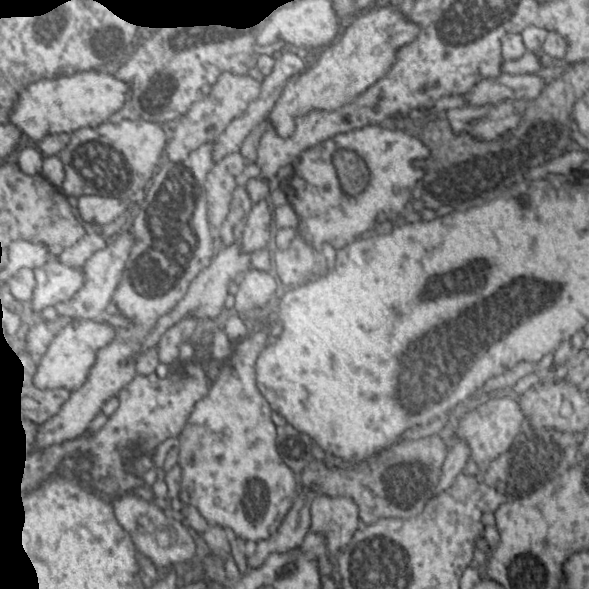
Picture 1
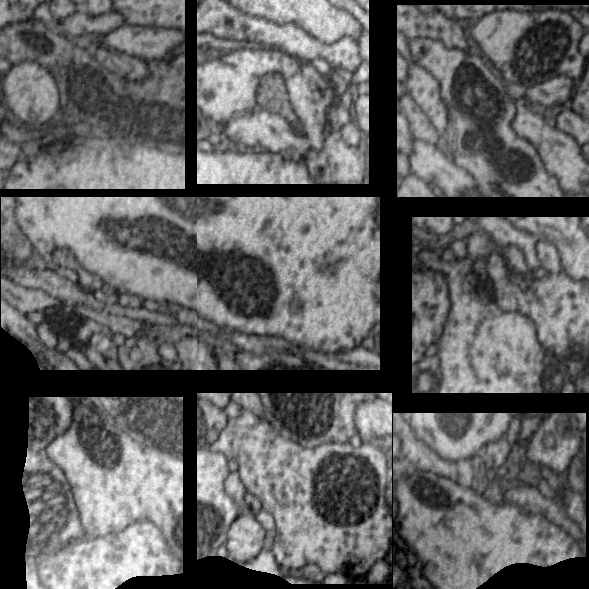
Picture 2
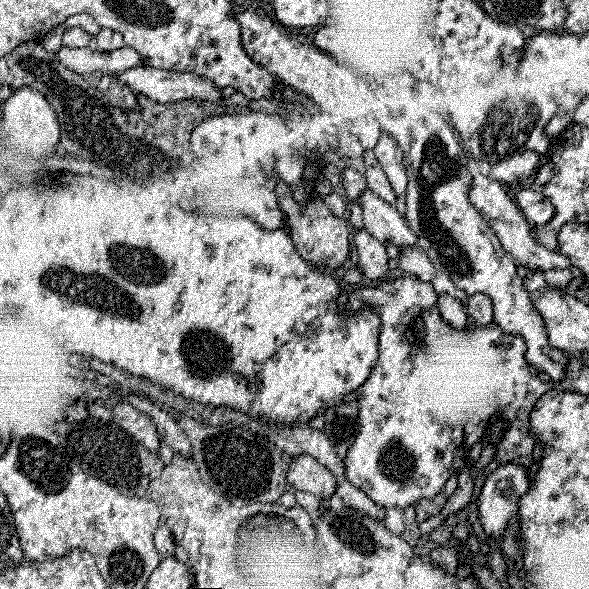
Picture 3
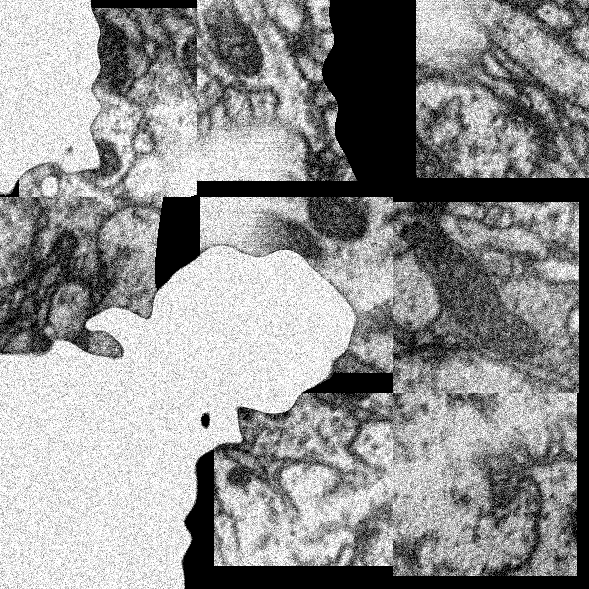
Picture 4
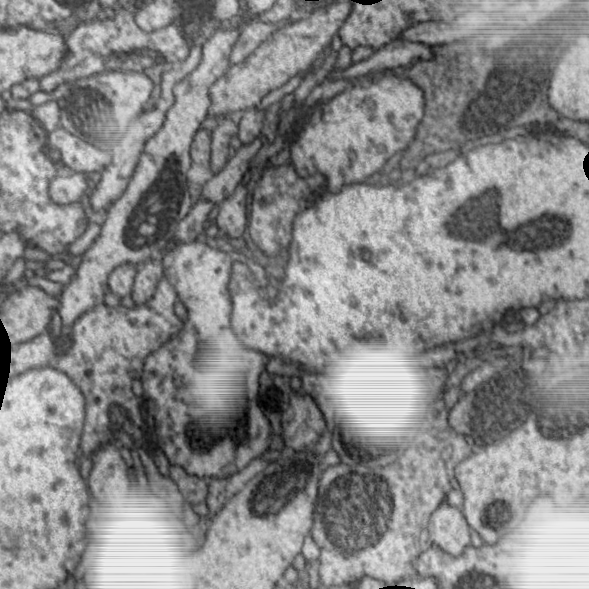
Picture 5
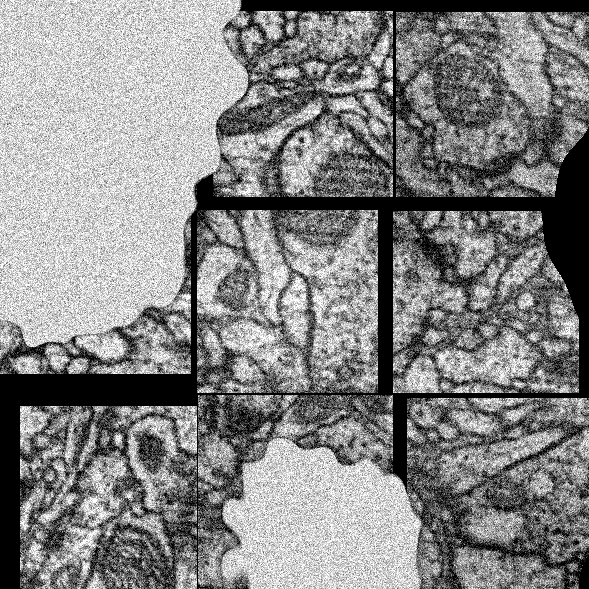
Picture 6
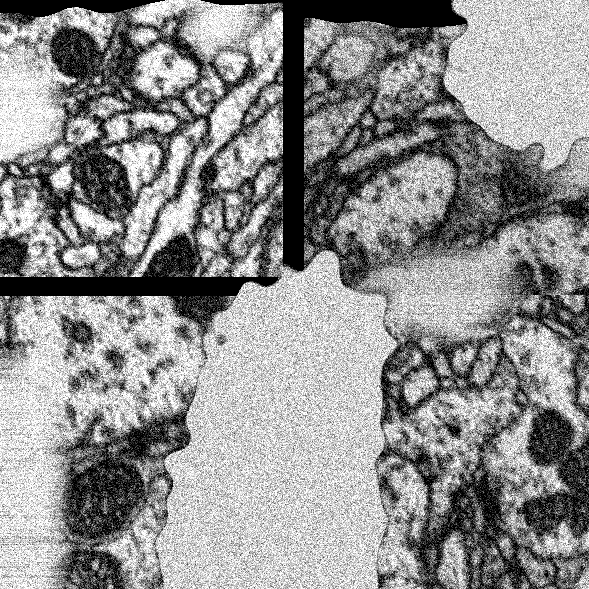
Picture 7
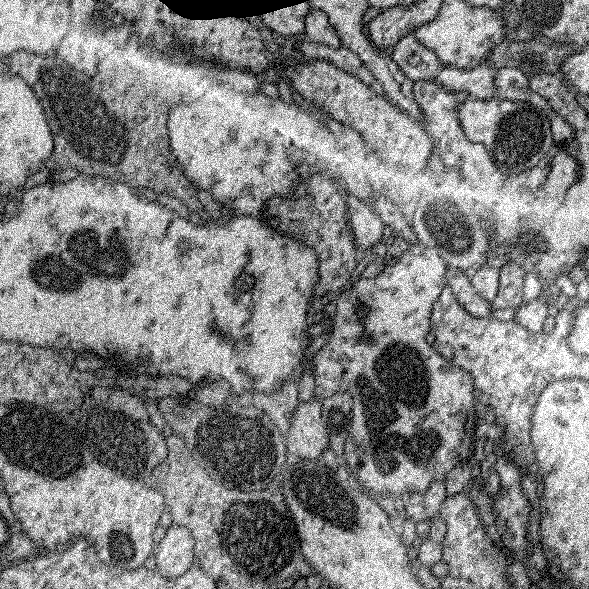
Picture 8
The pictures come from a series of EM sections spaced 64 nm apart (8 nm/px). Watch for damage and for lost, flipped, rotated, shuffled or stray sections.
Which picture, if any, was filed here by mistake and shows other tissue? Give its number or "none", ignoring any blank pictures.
6

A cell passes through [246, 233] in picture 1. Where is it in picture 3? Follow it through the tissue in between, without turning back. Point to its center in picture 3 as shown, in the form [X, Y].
[354, 184]

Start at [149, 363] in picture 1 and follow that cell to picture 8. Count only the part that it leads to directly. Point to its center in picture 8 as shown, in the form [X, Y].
[485, 280]

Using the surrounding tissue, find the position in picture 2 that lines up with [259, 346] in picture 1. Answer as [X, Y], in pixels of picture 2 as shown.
[439, 274]

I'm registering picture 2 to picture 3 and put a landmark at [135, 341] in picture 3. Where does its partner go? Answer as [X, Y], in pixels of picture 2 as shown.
[189, 277]

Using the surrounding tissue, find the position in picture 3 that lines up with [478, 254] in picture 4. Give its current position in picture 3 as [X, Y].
[94, 79]

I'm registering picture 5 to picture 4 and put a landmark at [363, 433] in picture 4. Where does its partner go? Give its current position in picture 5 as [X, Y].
[67, 39]

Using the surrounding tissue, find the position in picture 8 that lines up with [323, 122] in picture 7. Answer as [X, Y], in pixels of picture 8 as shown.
[315, 73]

